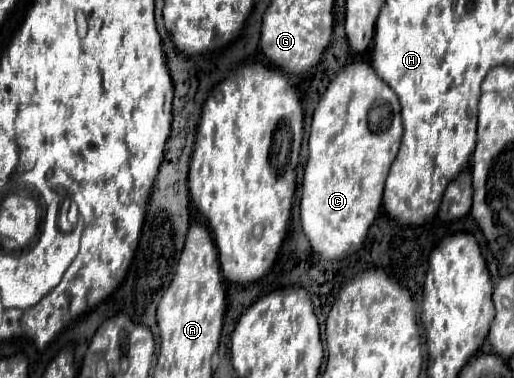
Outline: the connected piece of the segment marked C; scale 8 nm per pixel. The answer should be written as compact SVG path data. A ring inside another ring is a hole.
M352 58L328 84L318 108L314 110L308 138L308 160L302 176L300 222L312 250L322 258L342 260L362 246L382 204L384 180L400 148L400 138L402 120L396 92L392 92L392 88L380 80L368 60Z

